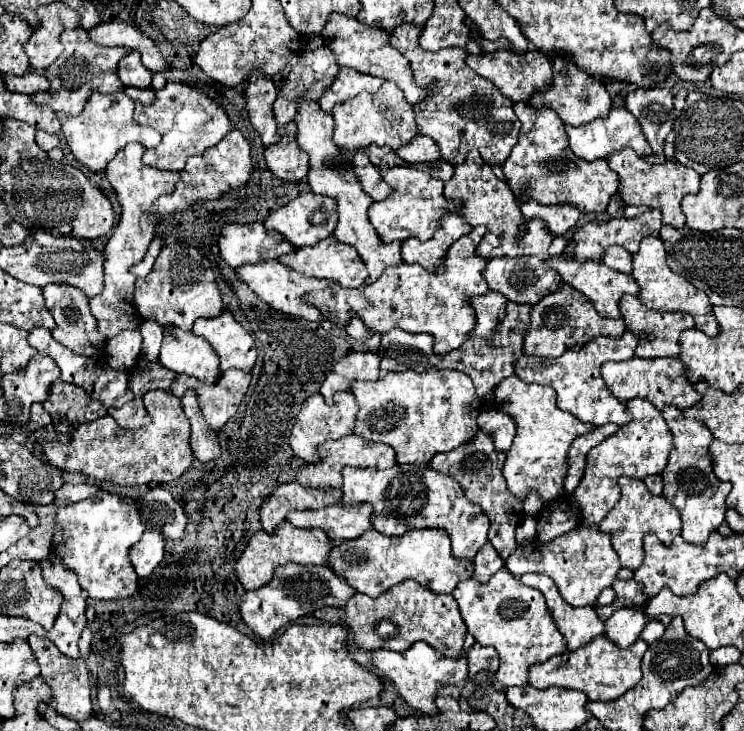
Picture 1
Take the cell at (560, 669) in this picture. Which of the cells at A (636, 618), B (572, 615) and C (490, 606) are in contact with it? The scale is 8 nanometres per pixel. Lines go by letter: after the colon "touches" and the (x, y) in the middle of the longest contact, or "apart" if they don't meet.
A: touches (618, 646)
B: touches (583, 645)
C: touches (541, 662)

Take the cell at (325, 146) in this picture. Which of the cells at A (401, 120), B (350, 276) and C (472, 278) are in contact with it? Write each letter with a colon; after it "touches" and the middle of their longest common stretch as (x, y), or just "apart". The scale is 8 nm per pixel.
A: touches (332, 133)
B: touches (357, 254)
C: touches (381, 273)

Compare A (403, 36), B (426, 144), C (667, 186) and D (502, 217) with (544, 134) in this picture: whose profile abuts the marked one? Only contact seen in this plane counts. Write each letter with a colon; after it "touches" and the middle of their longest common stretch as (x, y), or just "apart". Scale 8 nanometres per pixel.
A: touches (519, 133)
B: apart
C: touches (616, 173)
D: touches (511, 190)

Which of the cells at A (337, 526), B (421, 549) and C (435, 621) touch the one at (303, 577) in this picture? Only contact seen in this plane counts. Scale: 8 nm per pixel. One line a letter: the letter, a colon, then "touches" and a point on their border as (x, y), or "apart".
A: apart
B: touches (343, 578)
C: touches (348, 600)

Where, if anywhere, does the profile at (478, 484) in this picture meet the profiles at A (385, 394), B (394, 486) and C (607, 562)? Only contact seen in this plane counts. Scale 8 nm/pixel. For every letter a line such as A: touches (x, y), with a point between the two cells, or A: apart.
A: touches (452, 449)
B: touches (466, 496)
C: touches (511, 553)

